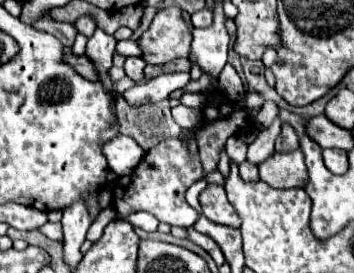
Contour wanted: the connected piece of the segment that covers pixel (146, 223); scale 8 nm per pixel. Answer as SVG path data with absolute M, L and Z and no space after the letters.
M135 211L135 213L131 213L127 217L119 217L119 219L129 221L133 227L139 227L143 231L157 231L157 225L159 225L159 221L153 215L147 215L143 211Z

